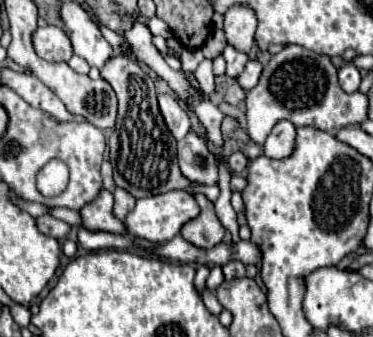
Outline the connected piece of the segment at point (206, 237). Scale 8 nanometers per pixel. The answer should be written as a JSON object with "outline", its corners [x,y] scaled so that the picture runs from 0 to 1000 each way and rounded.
{"outline":[[[525,576],[525,593],[536,599],[542,635],[536,635],[536,647],[525,647],[525,659],[493,665],[488,700],[504,718],[515,718],[520,730],[558,742],[558,736],[574,736],[579,724],[595,718],[606,682],[590,665],[579,629],[574,629],[574,605],[552,582],[542,582],[542,576]]]}

